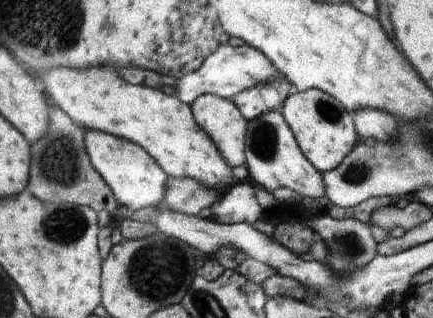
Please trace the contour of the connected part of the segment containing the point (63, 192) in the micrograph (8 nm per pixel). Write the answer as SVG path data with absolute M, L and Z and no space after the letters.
M53 104L52 107L50 130L31 146L33 162L26 191L42 201L75 203L88 206L95 212L105 211L113 215L117 210L116 196L87 156L86 137L83 134L86 128L76 125L58 105Z

